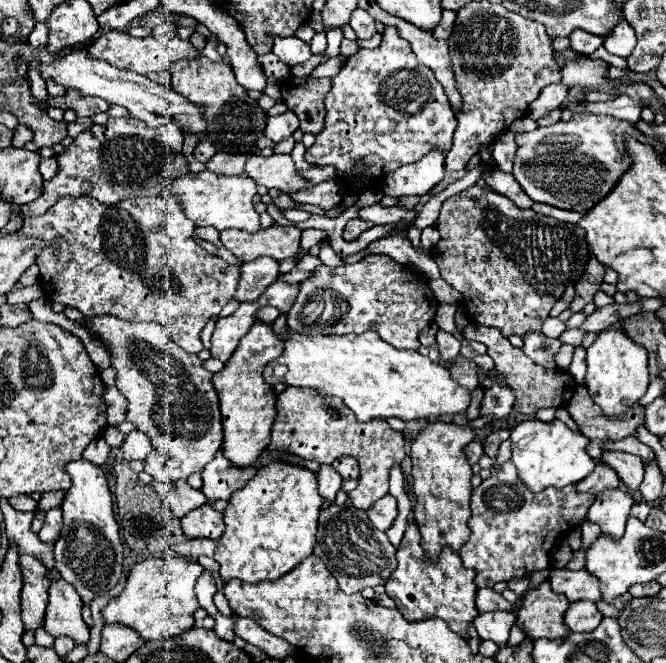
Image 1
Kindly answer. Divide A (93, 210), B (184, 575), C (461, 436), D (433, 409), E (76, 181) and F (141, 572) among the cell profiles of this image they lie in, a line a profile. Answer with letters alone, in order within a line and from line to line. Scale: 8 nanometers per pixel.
A
B F
C
D
E

